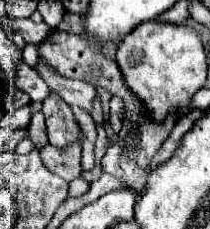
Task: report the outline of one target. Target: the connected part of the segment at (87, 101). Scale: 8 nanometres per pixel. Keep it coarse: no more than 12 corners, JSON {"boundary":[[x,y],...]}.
{"boundary":[[42,61],[36,71],[68,105],[92,111],[96,87],[62,77]]}

